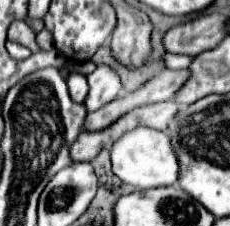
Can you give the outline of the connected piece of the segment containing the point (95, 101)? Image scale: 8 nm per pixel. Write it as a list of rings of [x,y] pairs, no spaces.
[[[99,64],[95,68],[95,72],[91,72],[87,76],[89,80],[89,96],[85,100],[85,106],[89,112],[105,106],[107,102],[111,102],[113,98],[119,96],[121,92],[121,80],[119,80],[119,74],[107,66],[107,64]]]

